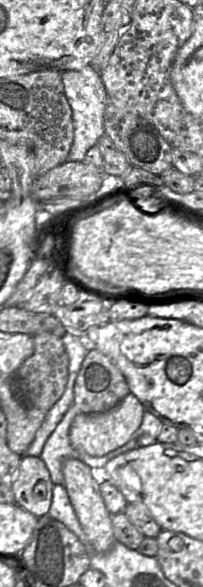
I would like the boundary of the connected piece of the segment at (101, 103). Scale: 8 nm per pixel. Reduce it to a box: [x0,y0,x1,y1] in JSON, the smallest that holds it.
[61,65,109,162]

